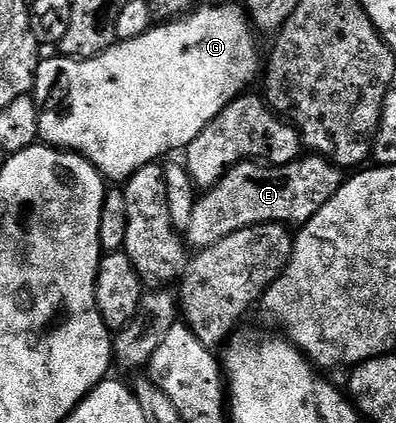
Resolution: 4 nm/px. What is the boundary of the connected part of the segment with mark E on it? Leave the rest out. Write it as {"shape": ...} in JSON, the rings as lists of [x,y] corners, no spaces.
{"shape":[[[305,154],[292,160],[290,164],[280,166],[266,166],[261,162],[236,164],[225,173],[224,178],[215,187],[204,189],[198,195],[195,210],[191,214],[191,222],[183,233],[183,239],[190,249],[200,250],[215,246],[223,242],[223,238],[256,224],[303,225],[311,218],[315,218],[315,214],[319,214],[319,210],[323,210],[327,202],[331,202],[331,198],[340,190],[342,183],[342,169],[334,165],[331,160],[316,154]]]}

